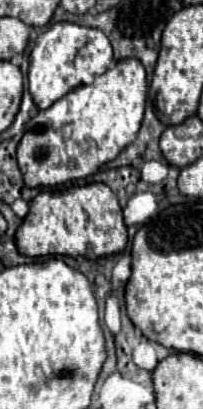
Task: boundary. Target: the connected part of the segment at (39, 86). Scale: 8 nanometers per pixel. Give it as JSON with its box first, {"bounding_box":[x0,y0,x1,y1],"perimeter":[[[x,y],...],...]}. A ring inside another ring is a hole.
{"bounding_box":[28,22,112,110],"perimeter":[[[56,22],[34,40],[28,62],[28,90],[34,104],[40,110],[46,110],[76,86],[86,84],[92,76],[104,74],[112,64],[112,46],[104,32],[96,28],[78,26],[72,22]]]}

